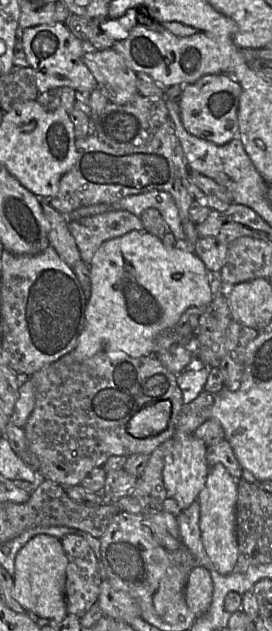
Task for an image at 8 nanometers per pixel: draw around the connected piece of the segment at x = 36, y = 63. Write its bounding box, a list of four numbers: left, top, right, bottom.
[21,23,97,93]

